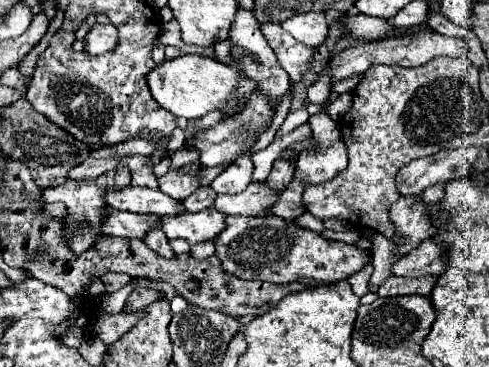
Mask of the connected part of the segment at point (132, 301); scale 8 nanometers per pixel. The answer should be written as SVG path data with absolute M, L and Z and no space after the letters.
M149 287L137 288L128 296L123 310L126 313L137 312L160 297L160 293L155 289Z

